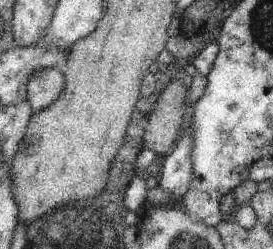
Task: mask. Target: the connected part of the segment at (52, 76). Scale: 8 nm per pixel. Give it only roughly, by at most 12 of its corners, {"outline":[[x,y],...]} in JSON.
{"outline":[[50,67],[32,75],[27,101],[33,113],[52,106],[65,76]]}

